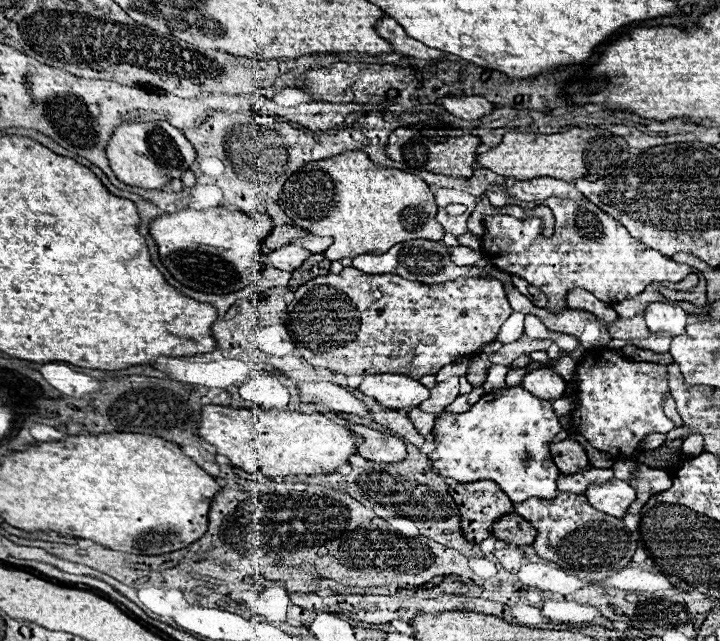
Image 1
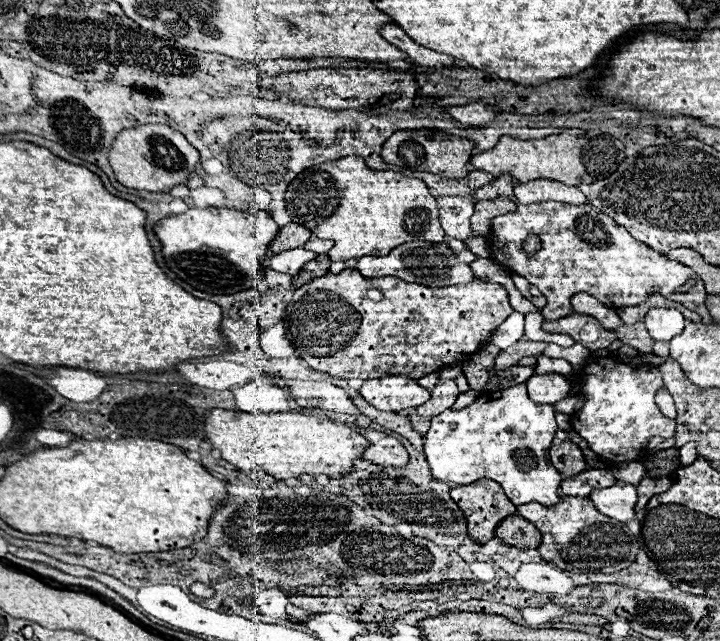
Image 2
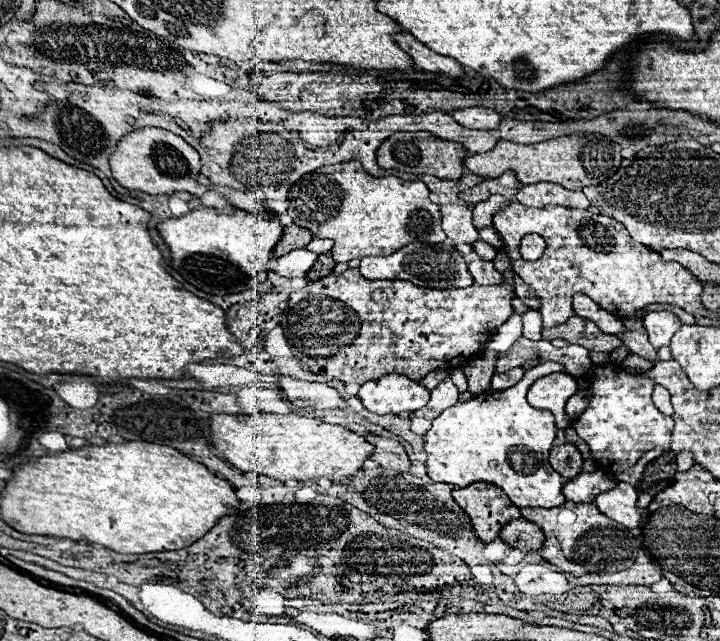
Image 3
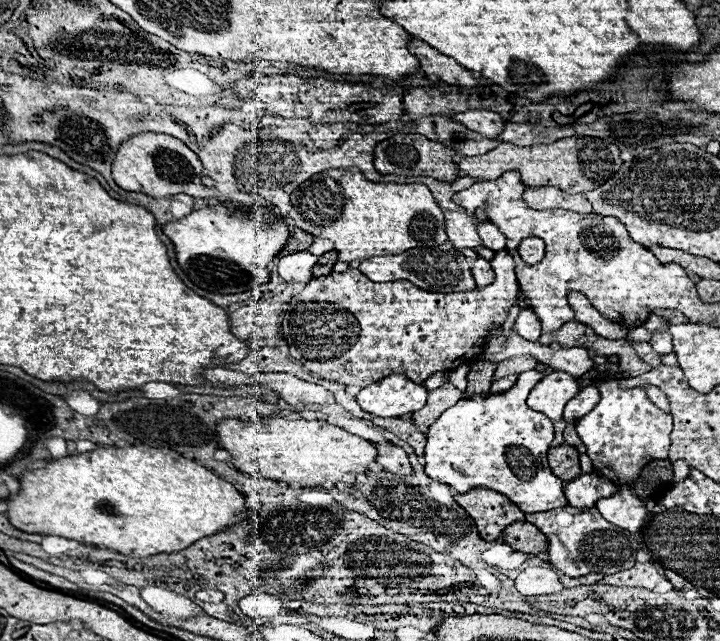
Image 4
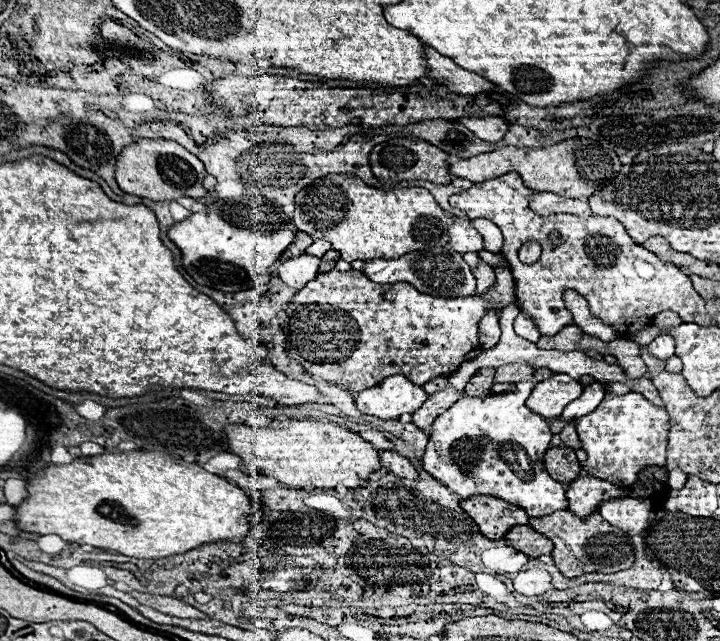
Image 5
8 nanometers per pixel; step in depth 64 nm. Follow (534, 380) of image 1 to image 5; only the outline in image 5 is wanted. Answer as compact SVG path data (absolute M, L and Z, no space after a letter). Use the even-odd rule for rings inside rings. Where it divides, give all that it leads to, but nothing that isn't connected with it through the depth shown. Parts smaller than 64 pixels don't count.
M552 374L548 380L534 386L526 406L544 418L558 418L572 400L580 398L580 394L582 386L574 378L566 374Z

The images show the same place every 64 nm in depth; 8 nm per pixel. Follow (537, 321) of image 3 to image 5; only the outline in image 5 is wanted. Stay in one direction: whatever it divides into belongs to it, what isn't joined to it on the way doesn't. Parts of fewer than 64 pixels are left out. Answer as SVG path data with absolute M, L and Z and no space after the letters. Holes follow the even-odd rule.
M520 314L520 316L516 318L514 328L516 328L516 334L518 334L518 336L522 336L522 338L530 342L537 343L539 340L539 330L528 316L522 316L522 314Z

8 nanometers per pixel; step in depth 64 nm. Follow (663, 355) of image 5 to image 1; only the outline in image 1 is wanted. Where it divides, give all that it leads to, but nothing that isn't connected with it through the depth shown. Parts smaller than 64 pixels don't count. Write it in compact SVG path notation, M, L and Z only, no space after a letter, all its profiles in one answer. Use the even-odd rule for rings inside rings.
M654 302L644 310L646 324L654 334L670 334L680 336L686 326L686 312L674 304Z

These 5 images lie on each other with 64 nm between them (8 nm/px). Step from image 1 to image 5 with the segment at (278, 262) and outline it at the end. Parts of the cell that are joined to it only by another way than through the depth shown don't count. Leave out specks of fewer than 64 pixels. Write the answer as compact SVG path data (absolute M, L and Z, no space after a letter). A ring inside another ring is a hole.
M302 254L296 258L284 260L282 266L278 268L278 276L286 286L294 290L302 290L308 282L312 282L318 276L318 264L320 264L318 258Z

